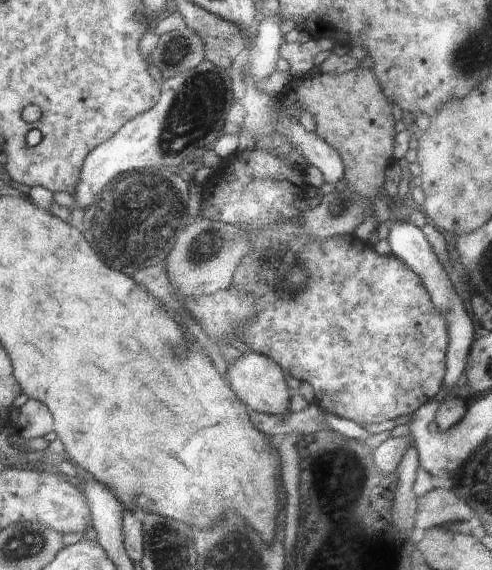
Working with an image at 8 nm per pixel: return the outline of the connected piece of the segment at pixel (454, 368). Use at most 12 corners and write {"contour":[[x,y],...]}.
{"contour":[[391,219],[393,256],[417,274],[448,330],[443,385],[457,391],[476,324],[425,234]]}

